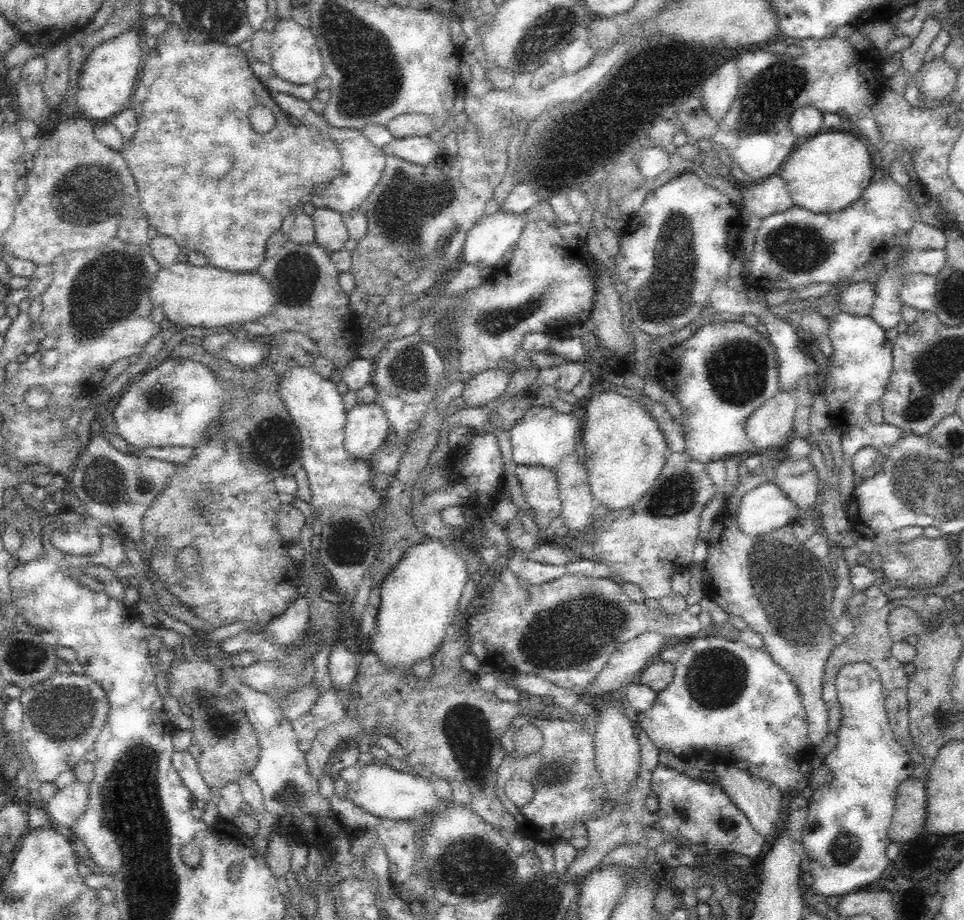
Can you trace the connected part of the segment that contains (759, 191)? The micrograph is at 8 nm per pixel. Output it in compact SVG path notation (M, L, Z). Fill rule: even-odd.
M778 174L766 180L760 180L752 186L744 186L742 196L744 196L744 206L740 208L740 214L744 224L754 216L760 216L764 220L768 216L786 212L792 206L796 206L786 188L784 178L780 178Z

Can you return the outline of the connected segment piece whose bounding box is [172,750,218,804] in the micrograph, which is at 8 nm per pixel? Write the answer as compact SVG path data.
M190 750L186 752L174 752L172 756L172 764L174 770L178 772L182 784L188 788L188 792L194 796L194 800L202 800L202 802L214 802L218 796L212 794L212 790L206 786L196 760L190 756Z

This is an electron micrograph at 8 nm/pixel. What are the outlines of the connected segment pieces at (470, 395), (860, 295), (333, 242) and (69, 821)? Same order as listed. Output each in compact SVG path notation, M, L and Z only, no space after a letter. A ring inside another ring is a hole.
M496 368L496 370L484 370L476 374L474 378L468 376L464 380L464 394L462 400L466 406L482 408L488 404L494 404L500 396L504 396L504 390L508 388L512 374Z
M854 282L840 294L840 310L852 316L870 316L876 300L876 286L868 282Z
M318 208L314 214L314 230L316 230L316 244L330 252L330 256L344 248L344 242L350 240L348 228L344 224L344 214L334 212L330 208Z
M74 782L62 790L58 790L58 794L54 798L48 800L48 804L44 806L52 828L68 828L72 830L72 824L84 816L86 808L88 808L88 794L90 794L90 784L82 784L82 782Z

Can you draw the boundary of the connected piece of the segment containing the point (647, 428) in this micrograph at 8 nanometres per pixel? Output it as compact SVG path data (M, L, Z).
M606 386L600 388L600 394L586 404L582 440L586 446L584 460L592 498L598 506L606 506L610 512L638 504L646 492L654 488L666 458L672 454L658 422L650 416L650 412L638 400L610 392Z

